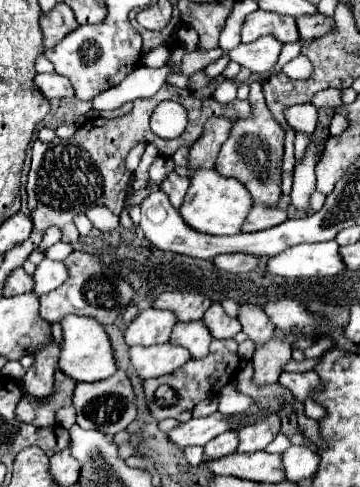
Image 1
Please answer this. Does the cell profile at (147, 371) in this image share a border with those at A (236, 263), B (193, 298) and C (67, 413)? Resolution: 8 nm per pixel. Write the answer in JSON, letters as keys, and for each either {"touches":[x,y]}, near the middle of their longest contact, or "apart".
{"A":"apart","B":"apart","C":"apart"}

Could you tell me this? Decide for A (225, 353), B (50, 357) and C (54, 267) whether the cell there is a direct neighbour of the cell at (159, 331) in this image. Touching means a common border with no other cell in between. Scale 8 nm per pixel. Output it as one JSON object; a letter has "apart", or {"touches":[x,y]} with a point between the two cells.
{"A":"apart","B":"apart","C":"apart"}

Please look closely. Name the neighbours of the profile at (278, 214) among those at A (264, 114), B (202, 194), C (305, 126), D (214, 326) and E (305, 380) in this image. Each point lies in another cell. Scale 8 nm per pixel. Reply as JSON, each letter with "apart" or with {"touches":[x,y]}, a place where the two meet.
{"A":{"touches":[265,206]},"B":{"touches":[246,217]},"C":"apart","D":"apart","E":"apart"}

